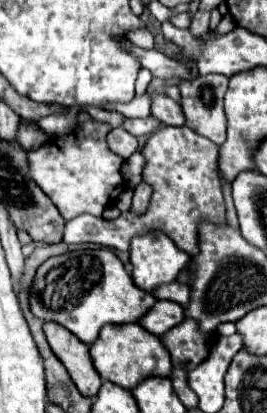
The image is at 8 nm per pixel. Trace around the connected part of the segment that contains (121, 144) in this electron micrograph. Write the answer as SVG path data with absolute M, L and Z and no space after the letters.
M114 128L108 134L108 146L110 146L110 150L114 154L118 154L118 156L122 156L126 160L138 150L138 138L134 138L132 134L124 132L122 128Z

